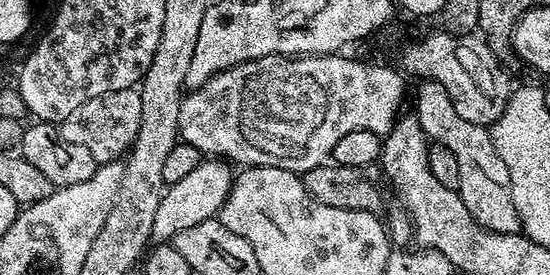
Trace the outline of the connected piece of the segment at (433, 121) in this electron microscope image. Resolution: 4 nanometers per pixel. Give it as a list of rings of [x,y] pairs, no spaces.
[[[423,80],[418,89],[418,110],[416,116],[420,127],[427,138],[435,145],[448,147],[456,158],[456,171],[460,175],[458,194],[468,207],[468,211],[482,225],[493,233],[517,233],[522,228],[522,221],[512,199],[512,179],[508,175],[508,166],[500,159],[500,151],[496,151],[496,143],[492,143],[490,129],[484,125],[468,123],[456,112],[456,107],[435,81]]]

